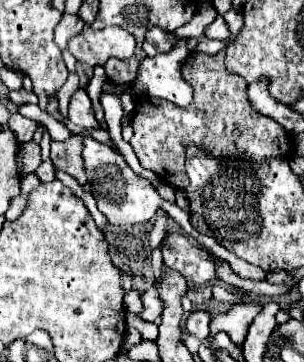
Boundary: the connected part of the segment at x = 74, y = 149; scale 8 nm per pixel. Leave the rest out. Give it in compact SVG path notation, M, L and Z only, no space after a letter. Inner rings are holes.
M77 134L63 142L51 142L51 162L59 170L65 170L67 174L71 174L81 186L87 182L83 160L81 160L83 136L87 136L87 134Z

